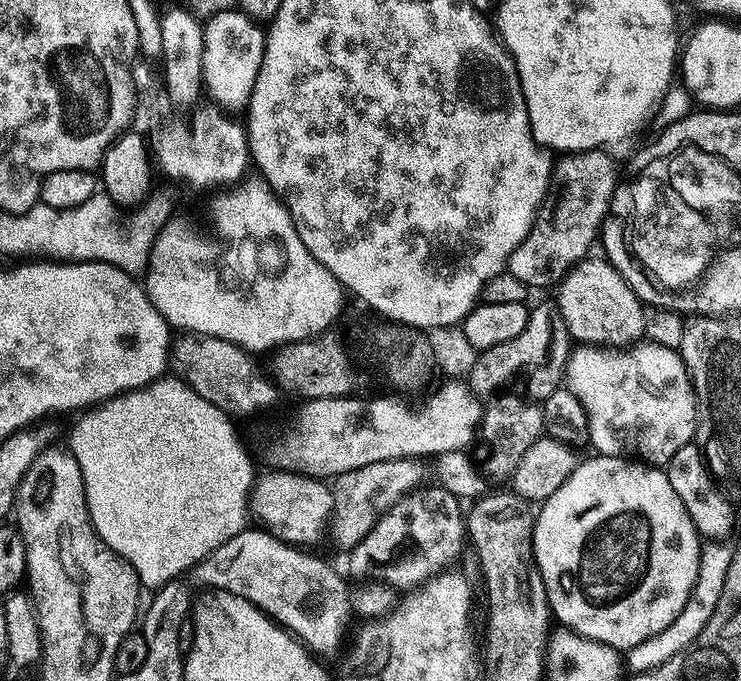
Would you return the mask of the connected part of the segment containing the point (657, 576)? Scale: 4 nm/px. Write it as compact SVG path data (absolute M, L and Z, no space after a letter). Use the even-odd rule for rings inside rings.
M592 454L589 460L581 459L574 474L570 474L570 478L566 478L566 482L562 482L562 486L558 486L558 490L554 490L554 494L550 494L550 498L543 501L539 508L534 516L536 529L532 535L532 555L536 557L536 565L548 595L551 615L555 619L557 616L564 623L561 625L567 631L575 632L587 640L605 644L606 647L615 650L636 648L638 642L646 642L652 639L654 634L668 631L670 622L674 622L674 618L682 614L682 606L686 606L686 598L690 598L694 590L694 582L700 577L698 564L702 537L697 532L694 522L691 521L686 506L682 506L682 498L678 498L674 486L670 486L670 478L663 467L637 462L635 459L623 456Z

